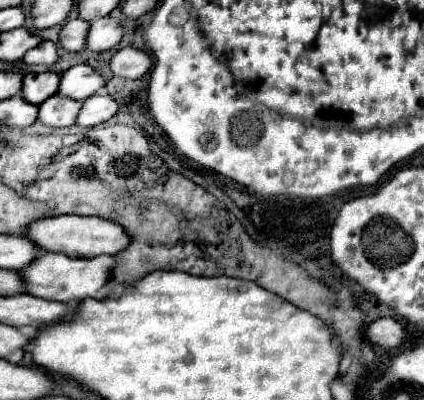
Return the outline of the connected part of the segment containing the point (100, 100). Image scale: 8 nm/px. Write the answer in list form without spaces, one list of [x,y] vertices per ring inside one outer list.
[[[105,93],[91,95],[83,101],[83,107],[75,119],[75,125],[91,129],[95,125],[109,121],[117,113],[117,109],[119,109],[119,103],[113,97],[109,97]]]

